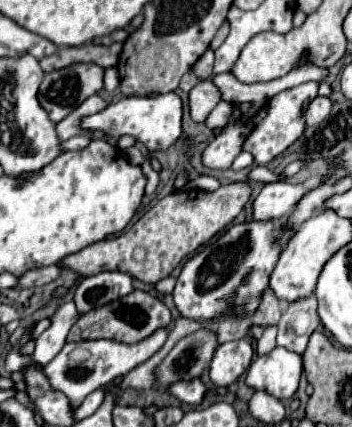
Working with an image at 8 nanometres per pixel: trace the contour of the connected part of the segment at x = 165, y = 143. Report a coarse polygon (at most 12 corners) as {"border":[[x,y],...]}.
{"border":[[177,93],[123,97],[79,121],[87,133],[129,135],[149,151],[181,135]]}

